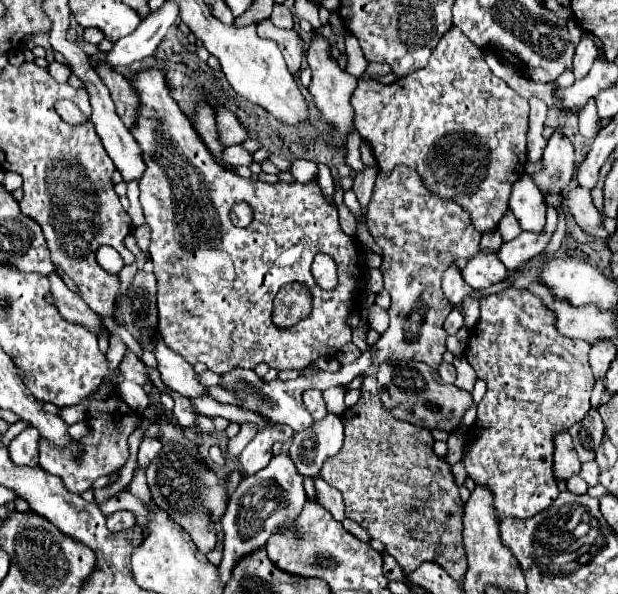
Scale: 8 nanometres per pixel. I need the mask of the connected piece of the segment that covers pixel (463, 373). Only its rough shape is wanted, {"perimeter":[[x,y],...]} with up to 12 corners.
{"perimeter":[[457,356],[453,364],[457,368],[459,388],[471,392],[475,370],[463,356]]}

